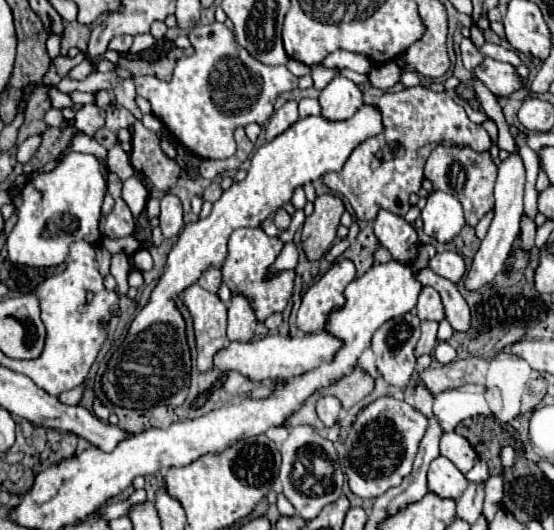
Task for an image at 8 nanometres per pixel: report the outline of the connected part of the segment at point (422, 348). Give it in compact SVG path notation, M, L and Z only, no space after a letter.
M421 322L421 338L415 348L415 358L421 354L431 354L437 346L437 322Z

